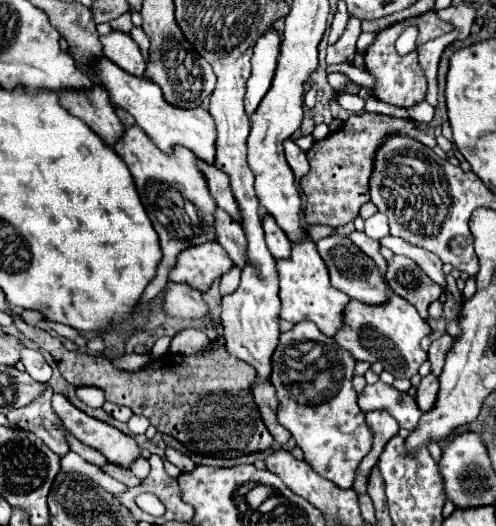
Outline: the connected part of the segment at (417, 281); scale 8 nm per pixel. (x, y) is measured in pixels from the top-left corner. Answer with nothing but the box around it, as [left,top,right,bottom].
[387,256,443,318]

